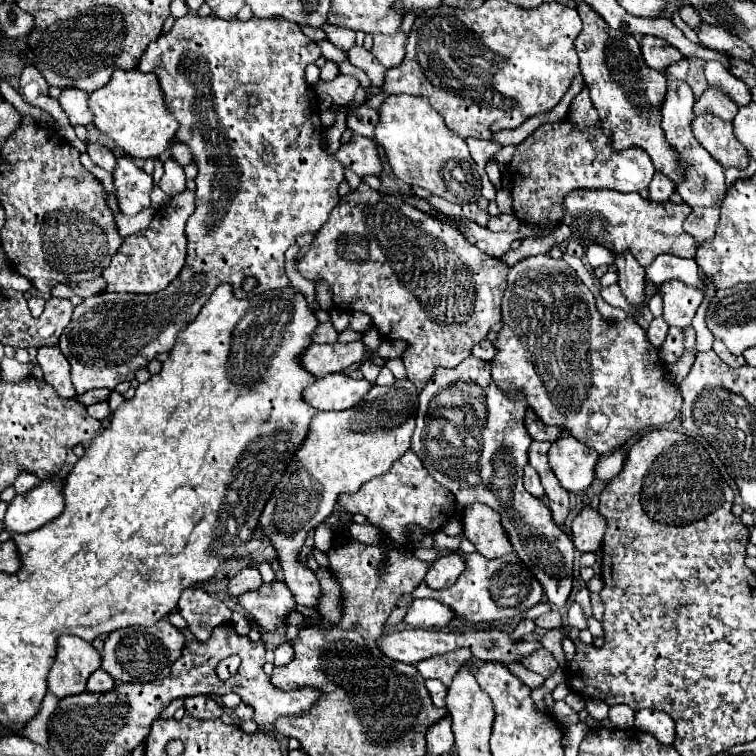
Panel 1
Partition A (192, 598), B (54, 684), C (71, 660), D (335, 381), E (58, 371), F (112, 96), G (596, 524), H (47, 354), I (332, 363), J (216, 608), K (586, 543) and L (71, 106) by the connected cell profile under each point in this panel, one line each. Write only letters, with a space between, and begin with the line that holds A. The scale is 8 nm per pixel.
A J
B C
D
E H
F
G K
I
L

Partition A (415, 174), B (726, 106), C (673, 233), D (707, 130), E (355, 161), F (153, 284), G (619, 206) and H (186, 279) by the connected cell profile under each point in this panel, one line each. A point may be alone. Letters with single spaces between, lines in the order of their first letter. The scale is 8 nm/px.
A
B
C G
D
E
F
H

